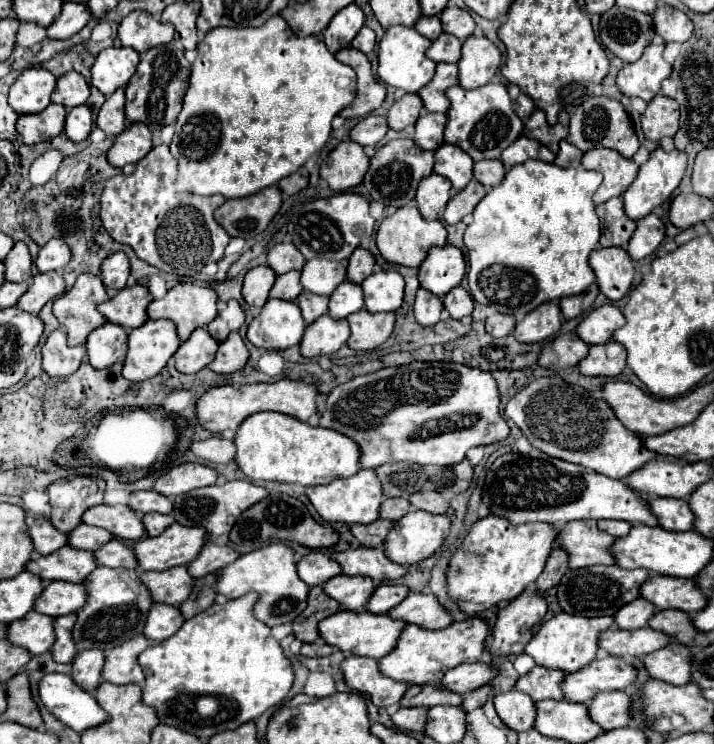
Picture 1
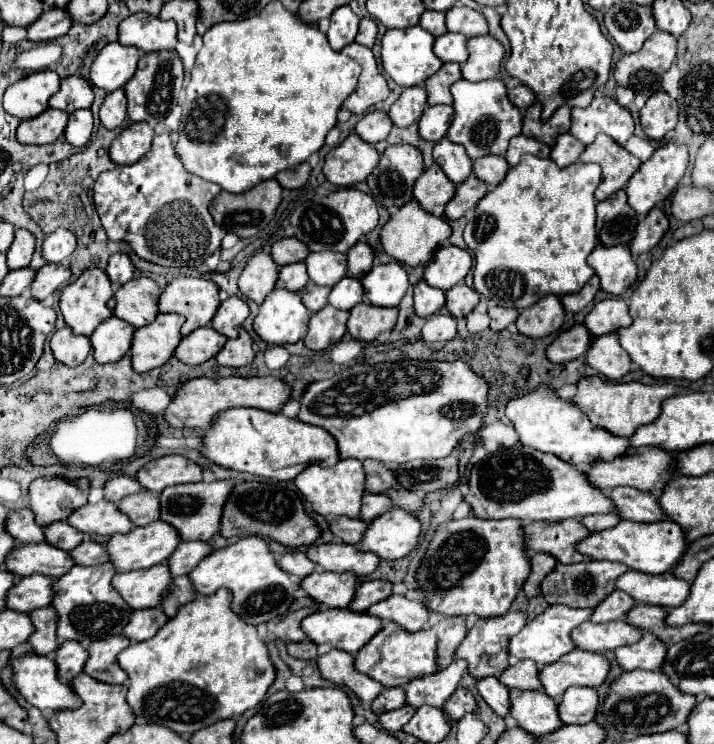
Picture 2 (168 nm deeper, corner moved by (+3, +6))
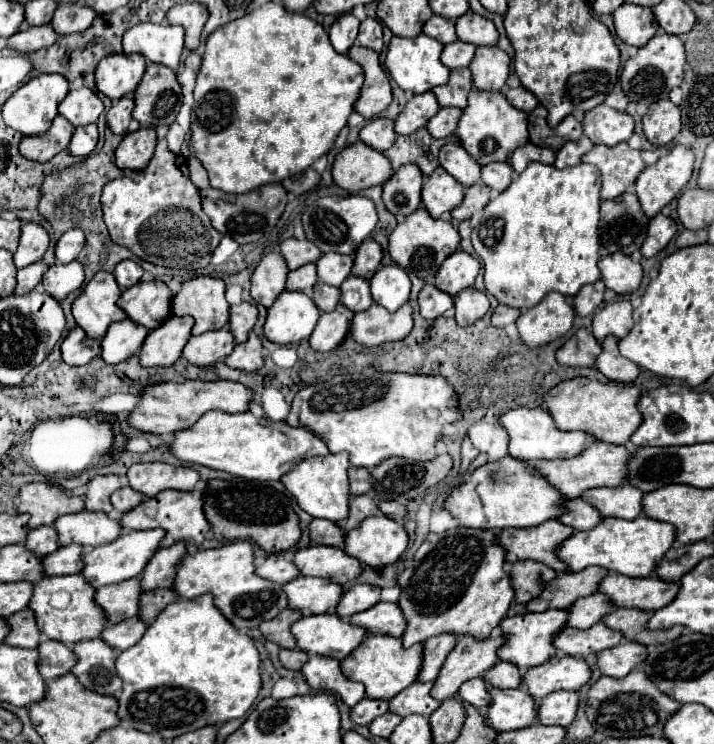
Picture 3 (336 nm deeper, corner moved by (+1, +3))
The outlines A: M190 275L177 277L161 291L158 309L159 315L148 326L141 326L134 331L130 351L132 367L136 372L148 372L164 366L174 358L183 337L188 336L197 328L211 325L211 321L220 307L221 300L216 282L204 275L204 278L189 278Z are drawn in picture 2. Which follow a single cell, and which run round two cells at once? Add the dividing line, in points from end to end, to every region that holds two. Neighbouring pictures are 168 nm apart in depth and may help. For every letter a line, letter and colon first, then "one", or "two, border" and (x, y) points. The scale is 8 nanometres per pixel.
A: two, border (159, 313), (175, 312), (184, 318), (180, 326), (182, 337)

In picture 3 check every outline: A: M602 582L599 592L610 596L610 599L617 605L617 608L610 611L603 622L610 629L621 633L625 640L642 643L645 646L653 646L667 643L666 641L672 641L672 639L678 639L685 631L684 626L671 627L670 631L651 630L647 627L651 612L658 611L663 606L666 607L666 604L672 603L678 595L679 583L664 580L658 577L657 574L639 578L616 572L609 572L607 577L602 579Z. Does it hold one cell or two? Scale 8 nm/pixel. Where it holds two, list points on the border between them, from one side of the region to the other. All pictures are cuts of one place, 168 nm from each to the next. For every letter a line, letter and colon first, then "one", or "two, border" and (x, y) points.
A: two, border (617, 607), (641, 608), (650, 612)

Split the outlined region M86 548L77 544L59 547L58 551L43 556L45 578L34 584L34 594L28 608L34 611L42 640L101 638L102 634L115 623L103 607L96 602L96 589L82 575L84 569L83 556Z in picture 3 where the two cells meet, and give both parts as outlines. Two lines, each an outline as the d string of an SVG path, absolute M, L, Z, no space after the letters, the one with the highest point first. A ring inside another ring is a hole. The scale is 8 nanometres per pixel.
M77 544L59 547L58 551L43 556L45 576L75 575L84 569L83 556L86 548Z
M82 572L75 575L55 575L53 578L45 576L42 581L34 584L34 594L28 608L34 611L38 629L42 633L42 640L80 639L85 640L101 638L102 634L115 623L103 607L96 602L96 589L88 583Z

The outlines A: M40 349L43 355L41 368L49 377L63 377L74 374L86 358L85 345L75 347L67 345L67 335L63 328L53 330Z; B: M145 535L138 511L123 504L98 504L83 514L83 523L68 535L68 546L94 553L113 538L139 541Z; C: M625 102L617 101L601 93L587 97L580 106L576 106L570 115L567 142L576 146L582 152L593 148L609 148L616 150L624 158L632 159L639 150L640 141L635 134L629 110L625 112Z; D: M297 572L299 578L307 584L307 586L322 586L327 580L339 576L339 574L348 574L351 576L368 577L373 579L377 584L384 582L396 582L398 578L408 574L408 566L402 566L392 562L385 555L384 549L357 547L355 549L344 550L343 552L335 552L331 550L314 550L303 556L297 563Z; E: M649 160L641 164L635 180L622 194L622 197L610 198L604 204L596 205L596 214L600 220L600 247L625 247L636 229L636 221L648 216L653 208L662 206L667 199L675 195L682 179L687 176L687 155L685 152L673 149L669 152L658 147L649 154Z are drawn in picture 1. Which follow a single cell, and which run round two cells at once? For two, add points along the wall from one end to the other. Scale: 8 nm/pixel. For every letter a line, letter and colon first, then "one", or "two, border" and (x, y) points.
A: one
B: two, border (83, 523), (103, 527), (113, 537)
C: one
D: two, border (331, 551), (331, 556), (341, 566), (343, 572)
E: two, border (622, 197), (623, 211), (635, 221)

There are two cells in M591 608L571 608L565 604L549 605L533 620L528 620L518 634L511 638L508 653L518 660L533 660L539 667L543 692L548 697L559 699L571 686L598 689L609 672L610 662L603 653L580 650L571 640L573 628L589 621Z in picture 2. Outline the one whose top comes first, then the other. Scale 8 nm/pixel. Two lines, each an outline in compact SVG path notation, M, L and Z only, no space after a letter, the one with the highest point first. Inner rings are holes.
M565 604L549 605L546 610L538 614L533 620L528 620L518 634L511 638L508 653L518 660L533 660L538 667L556 662L561 656L568 655L576 645L571 640L573 628L589 621L591 608L571 608Z
M574 648L556 662L539 667L543 692L559 699L571 686L598 689L609 672L610 662L603 653Z

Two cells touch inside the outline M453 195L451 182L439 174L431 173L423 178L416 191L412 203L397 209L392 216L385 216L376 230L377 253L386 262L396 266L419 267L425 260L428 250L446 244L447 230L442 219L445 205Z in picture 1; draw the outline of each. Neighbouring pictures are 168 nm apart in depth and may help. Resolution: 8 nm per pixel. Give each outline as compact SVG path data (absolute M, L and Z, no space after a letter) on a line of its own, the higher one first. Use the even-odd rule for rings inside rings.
M431 173L423 178L416 191L416 203L422 218L427 221L441 220L445 205L453 195L451 182L439 174Z
M412 202L397 209L392 216L385 216L376 230L377 253L386 262L396 266L419 267L425 260L428 250L446 244L447 230L442 220L427 221L422 218L416 203Z

